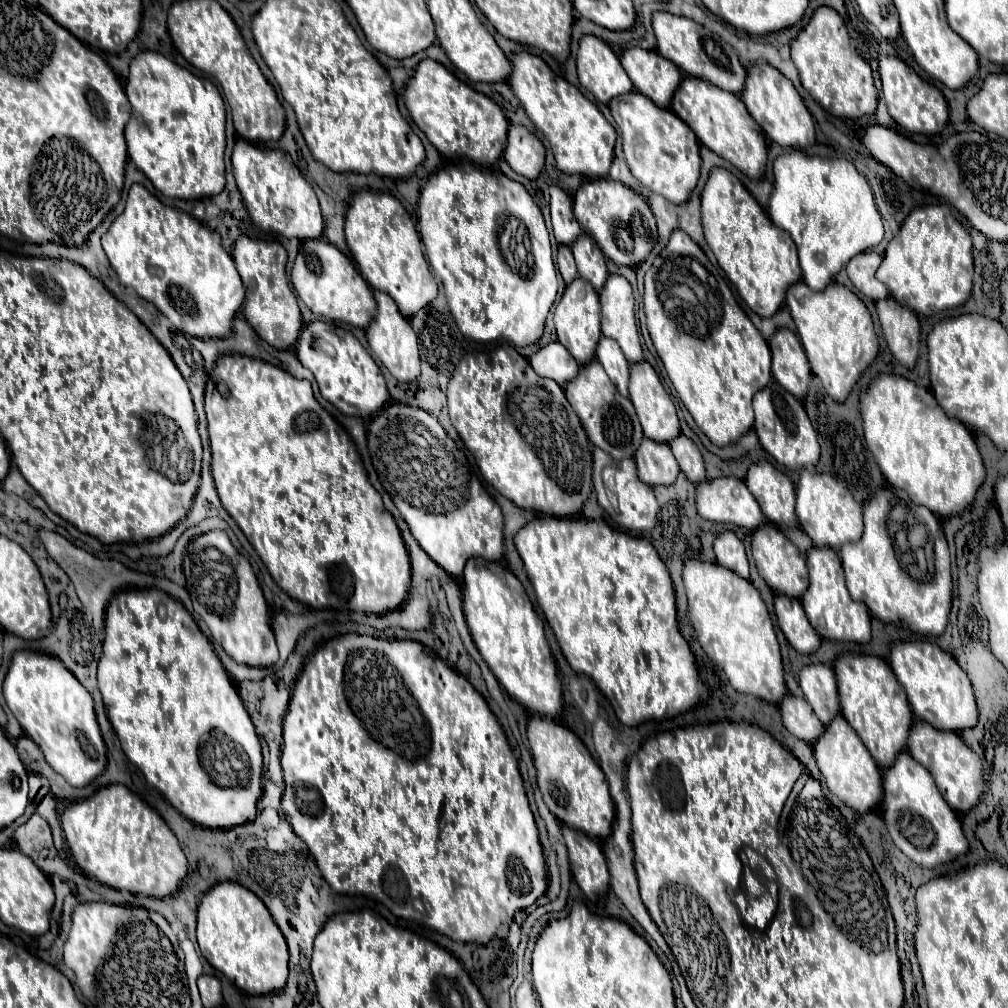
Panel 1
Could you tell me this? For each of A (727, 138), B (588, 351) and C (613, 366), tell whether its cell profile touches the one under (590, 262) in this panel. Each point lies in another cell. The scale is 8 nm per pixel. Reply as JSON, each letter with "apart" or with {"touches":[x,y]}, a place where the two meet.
{"A":"apart","B":{"touches":[589,283]},"C":"apart"}

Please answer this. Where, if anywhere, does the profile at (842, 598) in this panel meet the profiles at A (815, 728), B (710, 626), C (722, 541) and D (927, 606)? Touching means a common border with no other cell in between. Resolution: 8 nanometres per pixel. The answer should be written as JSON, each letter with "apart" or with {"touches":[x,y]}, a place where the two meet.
{"A":"apart","B":"apart","C":"apart","D":{"touches":[848,590]}}

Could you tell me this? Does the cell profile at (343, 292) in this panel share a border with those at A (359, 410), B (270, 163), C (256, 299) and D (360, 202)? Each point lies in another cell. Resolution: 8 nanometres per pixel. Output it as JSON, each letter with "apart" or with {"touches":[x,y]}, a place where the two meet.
{"A":{"touches":[330,320]},"B":{"touches":[311,238]},"C":{"touches":[293,291]},"D":{"touches":[362,274]}}

